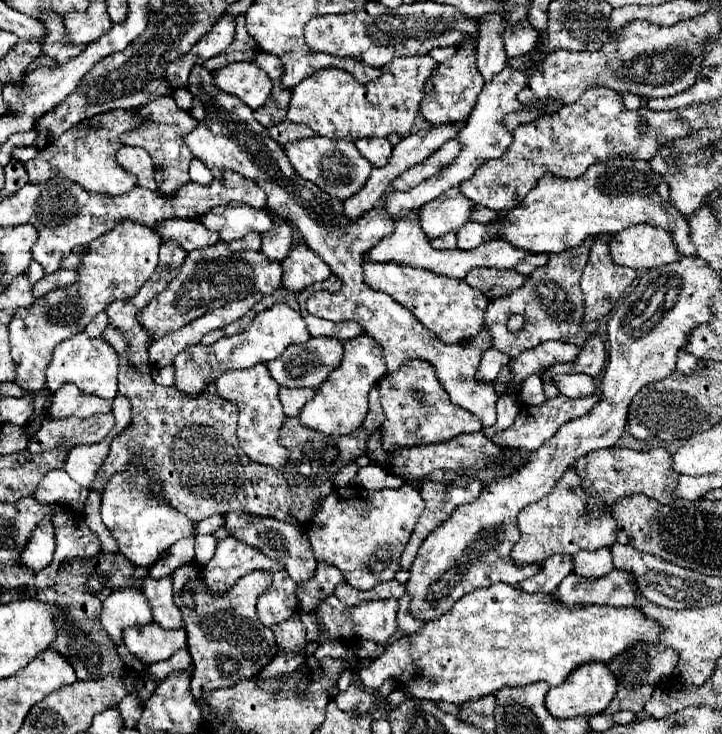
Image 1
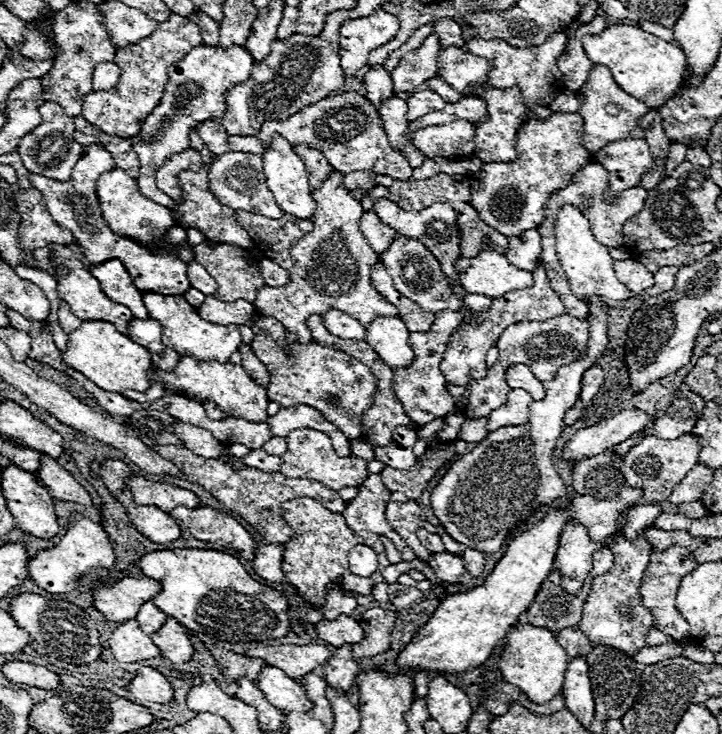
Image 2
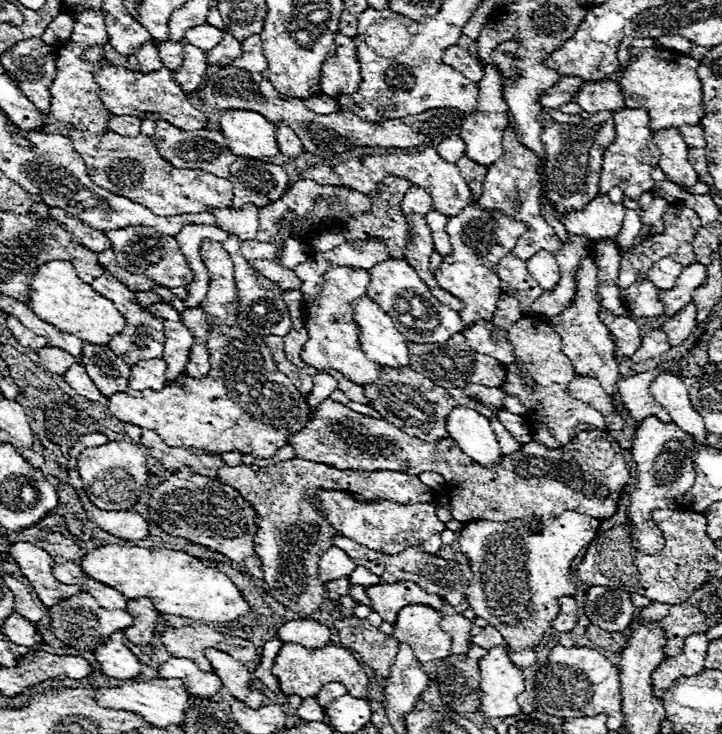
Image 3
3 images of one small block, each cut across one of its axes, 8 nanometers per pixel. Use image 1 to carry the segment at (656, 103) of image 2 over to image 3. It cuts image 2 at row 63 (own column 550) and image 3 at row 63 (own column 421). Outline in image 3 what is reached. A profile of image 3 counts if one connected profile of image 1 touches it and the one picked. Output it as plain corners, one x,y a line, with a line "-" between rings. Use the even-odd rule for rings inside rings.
630,48
630,66
624,68
620,82
626,106
640,106
650,112
650,130
680,128
684,124
698,124
704,116
702,82
696,76
698,60
680,52
662,48

